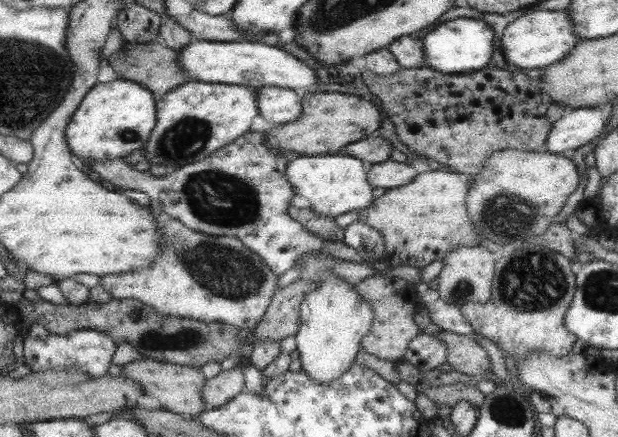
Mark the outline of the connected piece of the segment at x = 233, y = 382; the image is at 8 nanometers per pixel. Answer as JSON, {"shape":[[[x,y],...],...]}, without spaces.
{"shape":[[[237,365],[228,370],[219,371],[216,377],[207,379],[202,389],[205,409],[218,408],[244,391],[243,375],[242,368]]]}

